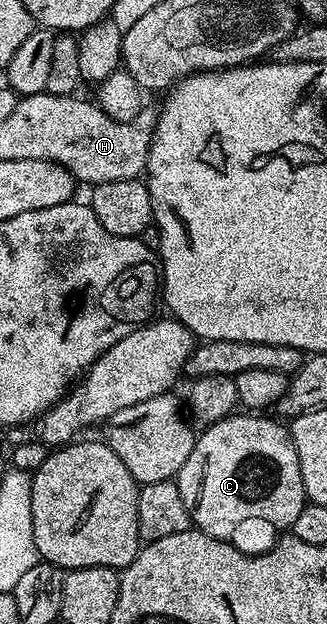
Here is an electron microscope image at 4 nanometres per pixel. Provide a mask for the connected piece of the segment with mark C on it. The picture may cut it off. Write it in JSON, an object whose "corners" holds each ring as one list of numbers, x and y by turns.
{"corners":[[236,413,206,428,203,435,196,438,193,453,189,453,189,461,181,465,177,476,181,501,185,501,185,509,189,509,192,524,209,537,223,539,248,555,267,551,280,533,294,528,301,509,308,502,290,430,284,424,282,427,263,418,267,417,259,413]]}

